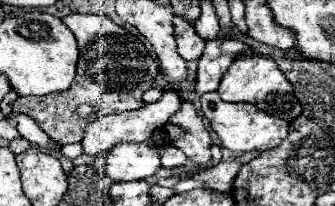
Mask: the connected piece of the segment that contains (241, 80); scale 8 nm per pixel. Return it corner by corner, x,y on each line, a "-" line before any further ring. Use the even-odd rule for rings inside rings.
247,55
247,57
233,61
233,65
225,71
217,93
223,101
255,103
261,111
273,113
275,117
281,117
281,119
287,119
287,121
293,121
297,115
301,115
301,105
299,105
299,101
293,93
291,83
285,79
285,75
281,73
281,69
277,67
277,63
271,57

